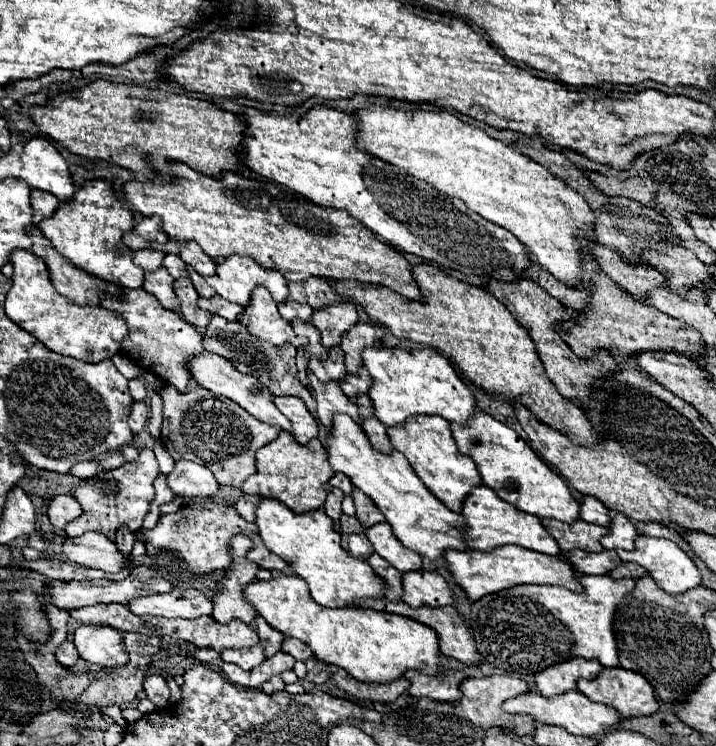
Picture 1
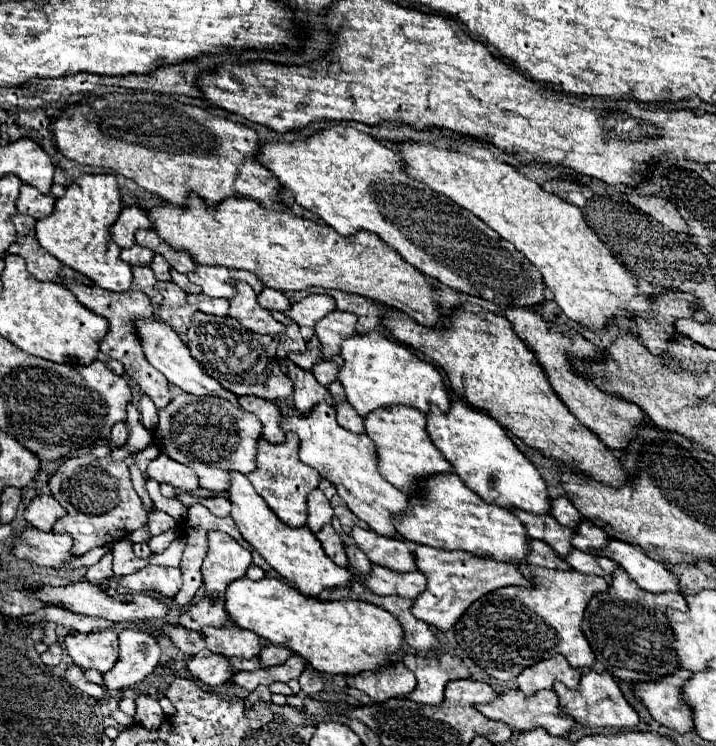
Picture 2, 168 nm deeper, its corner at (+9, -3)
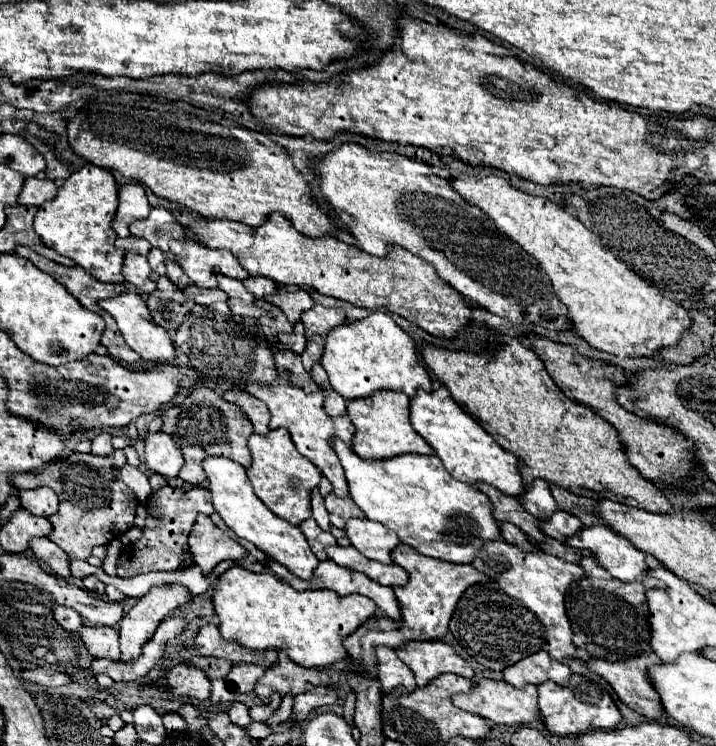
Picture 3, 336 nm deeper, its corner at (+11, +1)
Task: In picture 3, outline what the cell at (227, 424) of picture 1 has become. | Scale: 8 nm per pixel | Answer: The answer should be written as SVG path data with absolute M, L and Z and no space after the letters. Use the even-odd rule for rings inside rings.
M208 386L194 388L186 396L182 406L168 406L162 412L162 420L164 420L162 430L168 432L176 440L176 444L180 446L184 460L186 460L186 464L182 466L182 472L178 476L192 486L200 486L206 480L206 474L200 464L208 456L224 456L224 458L230 458L230 460L242 464L244 468L248 468L252 464L250 448L248 448L248 438L254 432L252 424L246 420L246 416L242 414L242 410L236 404L226 402L220 394L216 394Z

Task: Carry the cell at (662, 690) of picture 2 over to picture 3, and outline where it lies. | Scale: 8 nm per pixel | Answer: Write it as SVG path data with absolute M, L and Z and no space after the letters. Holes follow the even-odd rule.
M640 654L640 656L634 656L634 658L628 658L628 660L620 660L620 662L610 662L610 660L604 660L604 658L586 658L584 660L586 668L592 670L594 674L602 676L612 688L614 692L618 694L618 698L628 706L632 708L634 712L646 716L646 718L652 718L652 720L660 720L664 716L664 708L660 704L660 698L656 694L656 690L652 688L648 676L644 674L652 664L660 664L660 658L656 654Z

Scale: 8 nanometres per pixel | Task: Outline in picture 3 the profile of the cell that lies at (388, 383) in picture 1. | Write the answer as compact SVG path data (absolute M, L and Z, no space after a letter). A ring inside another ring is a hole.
M382 310L362 320L340 324L328 332L320 364L328 372L332 388L346 400L364 398L376 390L396 390L408 396L414 396L418 388L432 390L430 376L420 364L414 340Z

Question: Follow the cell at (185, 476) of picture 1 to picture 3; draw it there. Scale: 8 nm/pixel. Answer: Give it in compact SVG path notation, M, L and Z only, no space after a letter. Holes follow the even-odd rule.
M154 432L146 436L144 444L146 444L146 464L152 472L158 472L166 478L178 476L180 468L184 466L184 458L172 436L168 436L166 432Z

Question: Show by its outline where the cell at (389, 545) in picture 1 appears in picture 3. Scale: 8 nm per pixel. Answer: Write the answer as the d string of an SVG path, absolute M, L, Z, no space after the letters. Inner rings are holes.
M348 520L344 528L350 544L358 548L368 560L376 560L382 564L392 564L390 550L400 544L398 536L384 528L380 522L372 520Z

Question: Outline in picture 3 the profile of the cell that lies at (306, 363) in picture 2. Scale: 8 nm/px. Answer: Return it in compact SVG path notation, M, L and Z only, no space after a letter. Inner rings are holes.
M300 322L294 324L294 332L292 334L278 334L278 340L292 352L300 354L304 350L306 344L306 336L304 336L304 326Z

